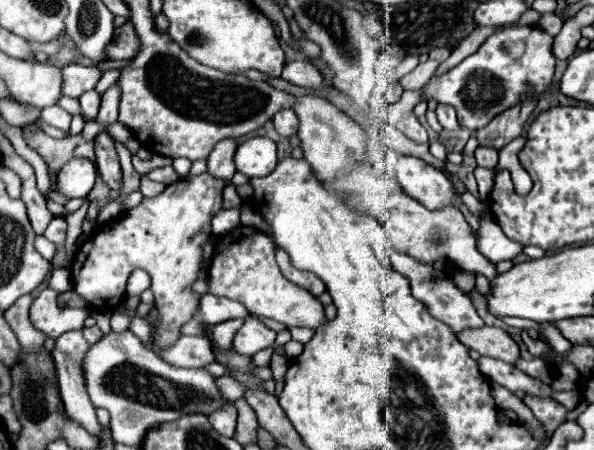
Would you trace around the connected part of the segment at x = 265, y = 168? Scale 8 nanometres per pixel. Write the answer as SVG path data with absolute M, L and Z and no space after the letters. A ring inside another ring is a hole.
M266 136L248 138L238 146L234 160L236 160L236 170L246 174L248 178L268 176L278 164L276 144Z

